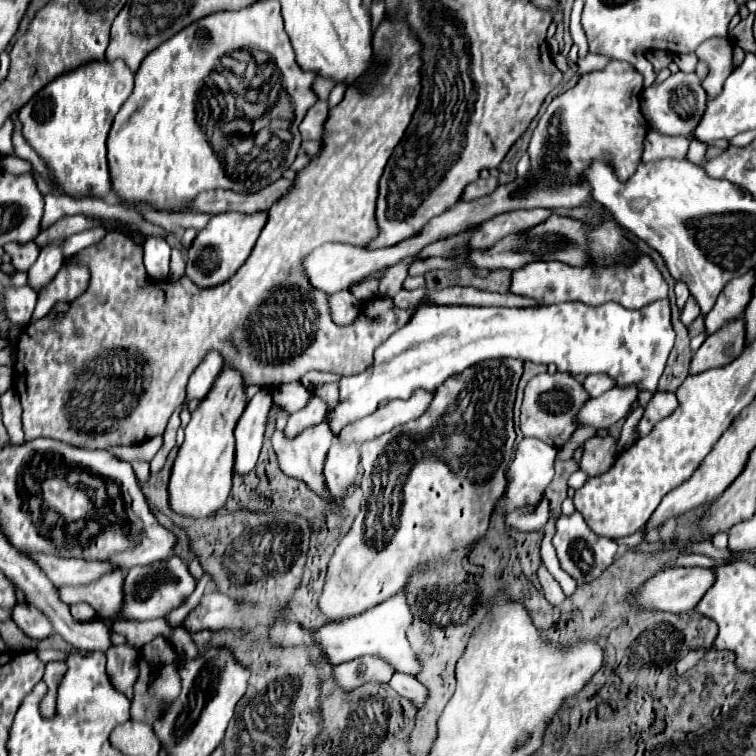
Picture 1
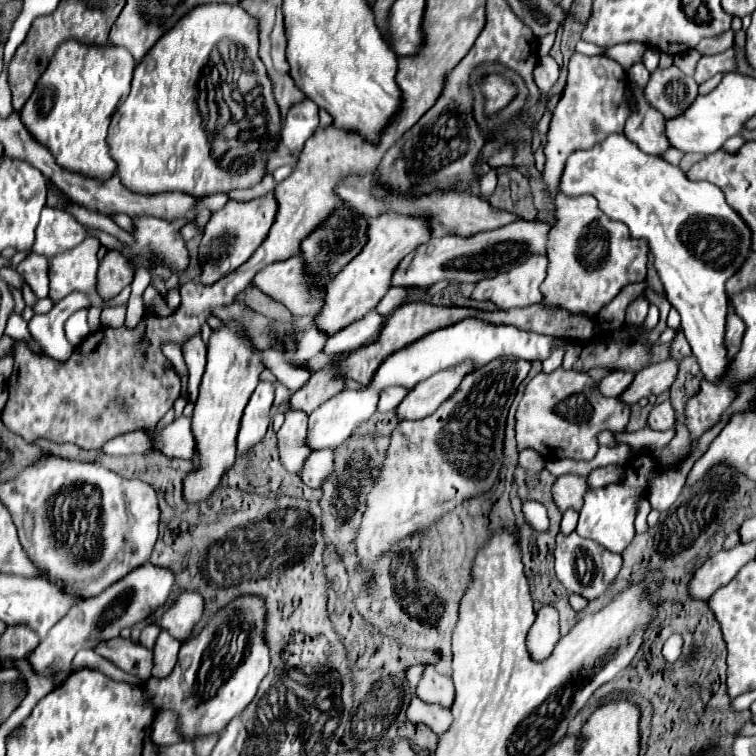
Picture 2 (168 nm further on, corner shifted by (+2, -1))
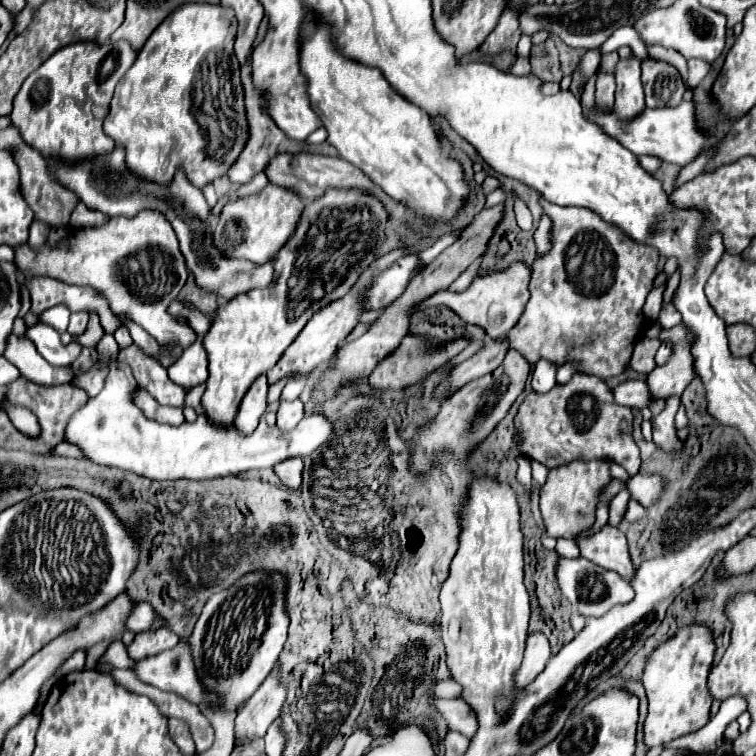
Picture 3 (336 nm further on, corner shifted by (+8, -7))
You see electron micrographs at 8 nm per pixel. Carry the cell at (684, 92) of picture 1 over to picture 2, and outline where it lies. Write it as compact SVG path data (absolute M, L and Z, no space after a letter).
M675 65L667 69L657 67L649 77L645 97L657 111L663 113L665 119L669 119L671 115L679 115L683 107L689 107L695 101L697 83Z

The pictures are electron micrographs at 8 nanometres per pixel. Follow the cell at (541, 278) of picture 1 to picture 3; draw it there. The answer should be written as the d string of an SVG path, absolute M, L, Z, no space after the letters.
M511 265L507 271L475 277L475 281L463 293L451 293L451 291L435 293L433 297L419 303L417 309L425 309L431 305L451 307L465 323L481 325L491 339L501 339L519 321L529 301L529 281L531 281L531 269L525 269L525 265Z

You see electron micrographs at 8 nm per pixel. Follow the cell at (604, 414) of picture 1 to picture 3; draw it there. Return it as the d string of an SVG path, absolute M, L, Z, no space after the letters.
M675 325L673 329L661 331L659 339L671 341L675 345L675 351L665 365L655 367L647 375L649 393L653 399L667 399L673 395L679 397L683 393L683 389L689 385L689 381L695 377L693 357L689 353L691 333L685 325Z

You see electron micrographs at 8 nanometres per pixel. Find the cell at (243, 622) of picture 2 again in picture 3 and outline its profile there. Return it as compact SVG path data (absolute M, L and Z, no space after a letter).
M257 571L241 577L227 591L211 595L203 607L187 641L193 649L201 685L225 697L223 707L209 705L213 711L237 711L237 705L243 705L273 671L287 639L289 625L285 609L277 613L277 599L281 599L281 593L285 593L285 581L279 573Z

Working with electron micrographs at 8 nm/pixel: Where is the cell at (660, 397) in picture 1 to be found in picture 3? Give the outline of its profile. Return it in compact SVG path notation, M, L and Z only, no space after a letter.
M669 397L665 409L653 419L653 441L665 451L673 451L677 449L677 445L681 445L675 435L675 423L673 423L677 409L679 409L679 399Z

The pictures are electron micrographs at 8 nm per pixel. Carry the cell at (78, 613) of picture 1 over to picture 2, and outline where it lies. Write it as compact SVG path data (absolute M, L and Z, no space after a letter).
M151 563L137 567L119 583L107 587L107 591L103 591L101 595L83 599L77 605L73 605L69 613L51 627L51 631L39 643L39 647L27 657L27 663L33 667L37 675L45 675L45 677L53 677L61 671L71 673L71 663L77 651L93 649L101 641L115 639L119 637L121 629L133 627L143 619L147 619L149 613L153 613L165 603L165 599L171 593L171 587L173 587L173 575L167 569L155 567Z

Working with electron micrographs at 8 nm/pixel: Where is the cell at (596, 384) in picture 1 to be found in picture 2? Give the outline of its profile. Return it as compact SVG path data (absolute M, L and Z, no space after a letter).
M613 371L599 381L599 389L607 397L619 397L631 385L633 377L635 377L633 371Z

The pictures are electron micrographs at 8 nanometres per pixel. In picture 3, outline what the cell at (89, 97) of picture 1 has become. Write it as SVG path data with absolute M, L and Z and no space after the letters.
M85 41L61 47L23 83L9 115L11 123L19 129L23 141L43 157L49 153L49 157L65 157L73 163L111 153L115 143L103 133L103 121L109 115L113 89L135 57L137 53L127 41L105 45Z

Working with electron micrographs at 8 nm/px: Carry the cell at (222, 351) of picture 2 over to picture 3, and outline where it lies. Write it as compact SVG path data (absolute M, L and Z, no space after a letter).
M327 189L325 197L309 203L303 209L295 233L275 255L273 283L265 289L251 289L247 293L241 293L235 299L227 301L223 307L219 307L215 311L211 329L203 337L203 349L207 351L209 359L209 379L205 381L201 407L209 421L217 421L217 425L233 425L233 419L239 411L239 403L251 383L277 363L281 353L291 345L297 333L305 327L305 321L309 321L317 309L347 295L347 291L353 287L363 269L371 265L371 261L377 257L379 245L385 239L385 229L387 211L383 209L381 201L357 189Z

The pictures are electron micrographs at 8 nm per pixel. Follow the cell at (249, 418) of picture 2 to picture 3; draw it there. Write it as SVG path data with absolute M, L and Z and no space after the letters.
M261 375L245 393L241 405L239 405L239 413L235 417L235 427L239 433L253 433L261 421L261 415L267 409L267 391L269 391L269 383L267 377Z

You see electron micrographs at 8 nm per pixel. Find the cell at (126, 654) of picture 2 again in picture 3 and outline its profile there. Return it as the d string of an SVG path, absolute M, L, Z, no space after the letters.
M185 639L179 641L179 645L169 651L135 661L131 671L143 683L155 685L161 691L173 691L173 693L189 699L191 703L201 705L201 703L207 703L213 699L213 695L209 695L203 689L203 685L199 683L199 679L195 675L193 657L191 657L191 651L189 651Z

